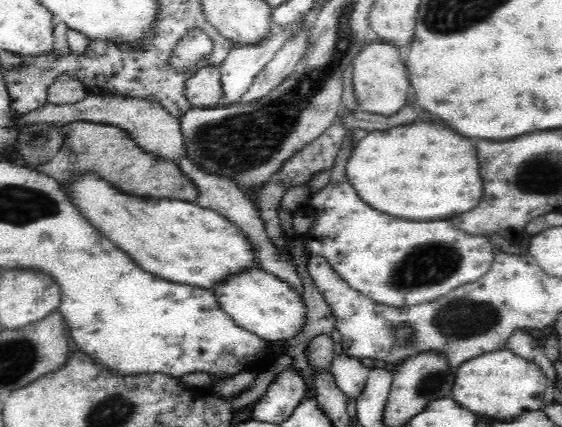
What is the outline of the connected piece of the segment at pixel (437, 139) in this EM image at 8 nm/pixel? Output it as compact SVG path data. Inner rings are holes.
M426 123L388 131L372 129L356 141L344 170L346 183L366 205L382 215L406 221L448 219L456 213L472 211L480 201L482 185L472 143L464 137L456 137L456 133L448 129L440 133L434 125Z

